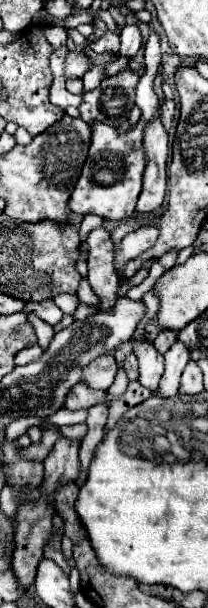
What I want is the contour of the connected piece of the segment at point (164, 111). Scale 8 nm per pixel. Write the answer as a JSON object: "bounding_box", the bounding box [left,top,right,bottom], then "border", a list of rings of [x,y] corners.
{"bounding_box":[161,99,175,131],"border":[[[165,99],[161,103],[161,123],[167,131],[173,127],[173,113],[175,113],[175,103],[171,99]]]}

